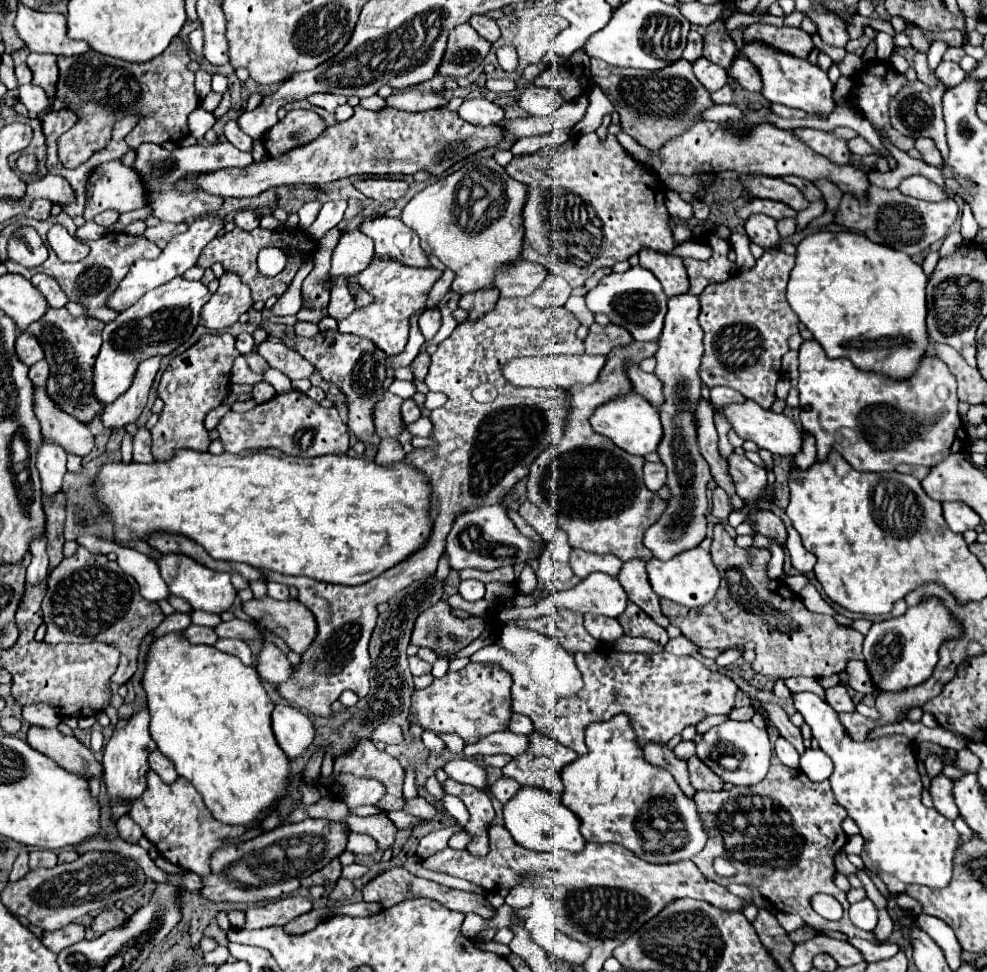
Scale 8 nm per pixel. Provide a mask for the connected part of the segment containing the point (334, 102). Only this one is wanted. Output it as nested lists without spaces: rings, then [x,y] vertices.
[[[314,93],[314,95],[308,95],[306,101],[312,103],[312,105],[318,105],[318,107],[324,107],[326,111],[334,113],[334,109],[338,105],[346,103],[346,97],[344,95],[334,95],[334,93]]]

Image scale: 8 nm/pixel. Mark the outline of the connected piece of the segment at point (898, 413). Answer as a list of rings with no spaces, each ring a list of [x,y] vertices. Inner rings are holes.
[[[806,339],[798,353],[800,423],[806,429],[804,447],[794,455],[800,469],[808,469],[816,461],[816,449],[818,459],[826,459],[826,453],[836,449],[858,471],[894,471],[902,463],[934,467],[952,451],[966,449],[968,439],[958,413],[956,379],[940,359],[926,355],[912,377],[890,381],[882,373],[858,369],[850,359],[826,357],[814,339]],[[844,429],[850,429],[852,435],[844,437]]]

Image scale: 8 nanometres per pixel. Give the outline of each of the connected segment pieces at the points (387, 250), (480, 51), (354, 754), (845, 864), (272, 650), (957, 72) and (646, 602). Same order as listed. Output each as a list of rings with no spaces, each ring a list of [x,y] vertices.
[[[372,213],[358,225],[358,231],[374,241],[378,257],[394,257],[414,267],[430,265],[426,253],[420,247],[420,239],[400,219]]]
[[[468,23],[458,25],[456,29],[450,31],[448,47],[438,67],[438,75],[454,79],[466,77],[482,63],[488,51],[490,43],[482,39]]]
[[[358,739],[352,749],[334,759],[334,769],[382,781],[386,785],[386,801],[378,803],[378,807],[384,811],[402,809],[402,785],[406,777],[404,769],[392,755],[378,751],[372,741]]]
[[[840,851],[840,853],[836,855],[834,863],[836,863],[836,869],[838,869],[838,873],[842,873],[842,875],[850,875],[850,873],[856,873],[856,867],[854,867],[854,865],[848,861],[848,855],[846,855],[844,851]]]
[[[262,645],[262,651],[258,655],[258,675],[266,681],[270,681],[272,685],[280,685],[284,681],[288,681],[294,673],[294,667],[290,665],[290,661],[286,659],[286,655],[282,655],[282,651],[276,645]]]
[[[940,61],[940,65],[936,67],[936,75],[950,87],[958,85],[964,81],[966,77],[966,71],[958,65],[958,63],[952,63],[952,61]]]
[[[640,559],[624,561],[622,563],[622,569],[618,573],[618,581],[624,587],[624,591],[628,593],[630,601],[634,601],[642,611],[646,611],[660,627],[668,627],[670,621],[660,611],[658,595],[650,589],[650,583],[648,583],[644,565],[646,563],[640,561]]]

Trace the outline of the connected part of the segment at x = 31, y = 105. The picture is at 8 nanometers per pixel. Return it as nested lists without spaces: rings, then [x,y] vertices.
[[[32,83],[18,87],[18,99],[26,105],[26,109],[30,113],[36,113],[36,115],[40,115],[48,105],[48,97],[46,97],[44,89],[38,85],[32,85]]]

